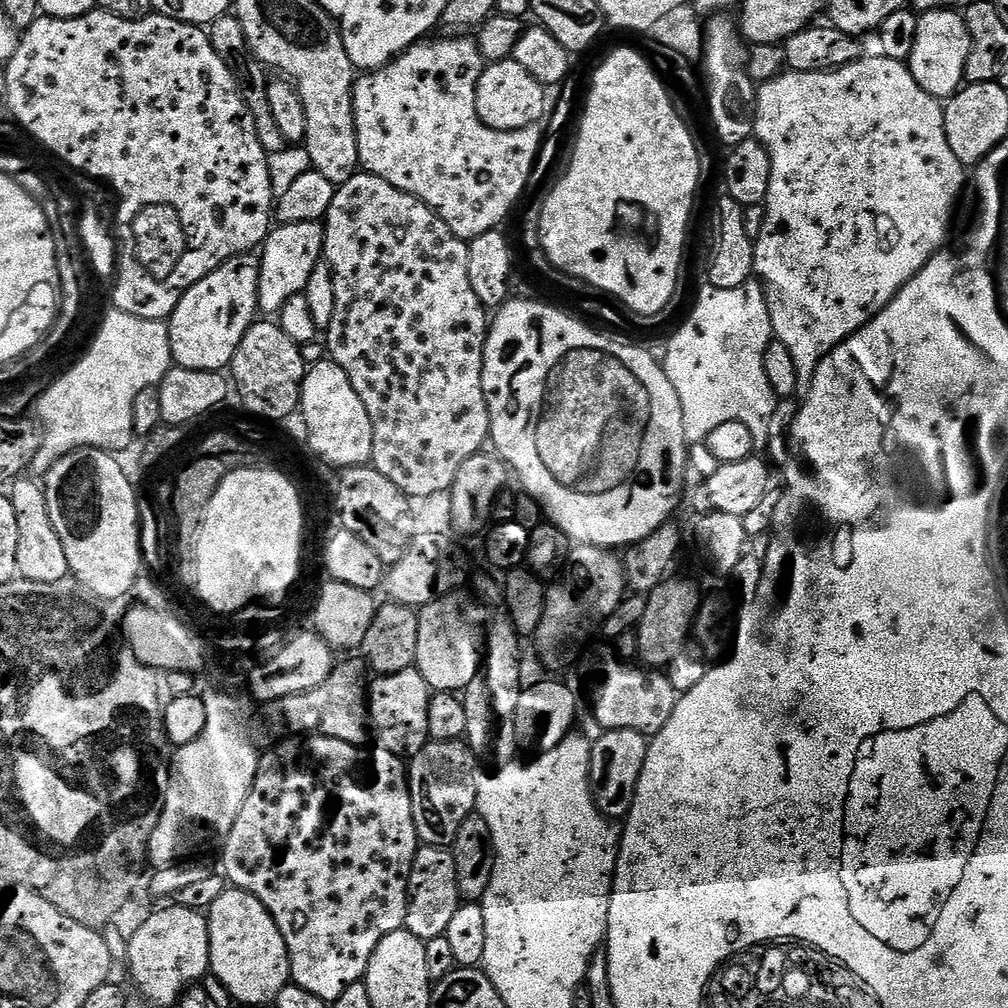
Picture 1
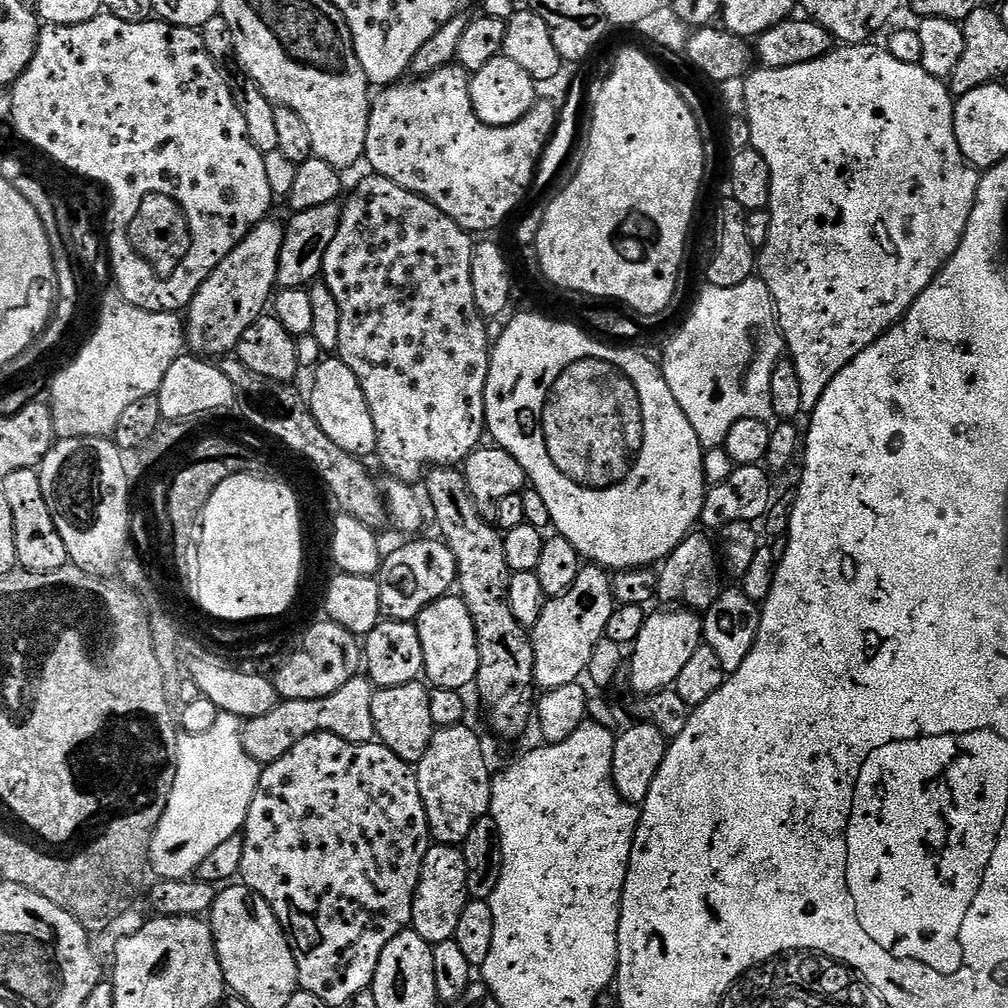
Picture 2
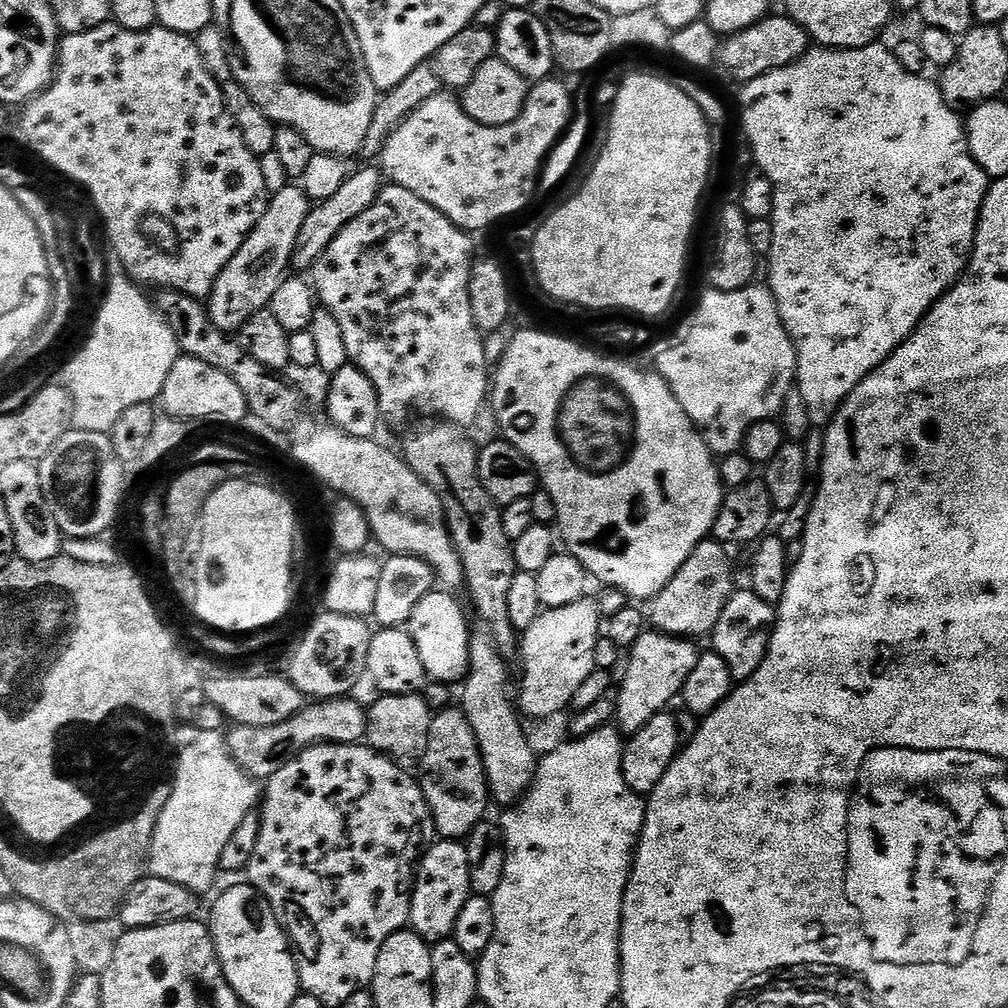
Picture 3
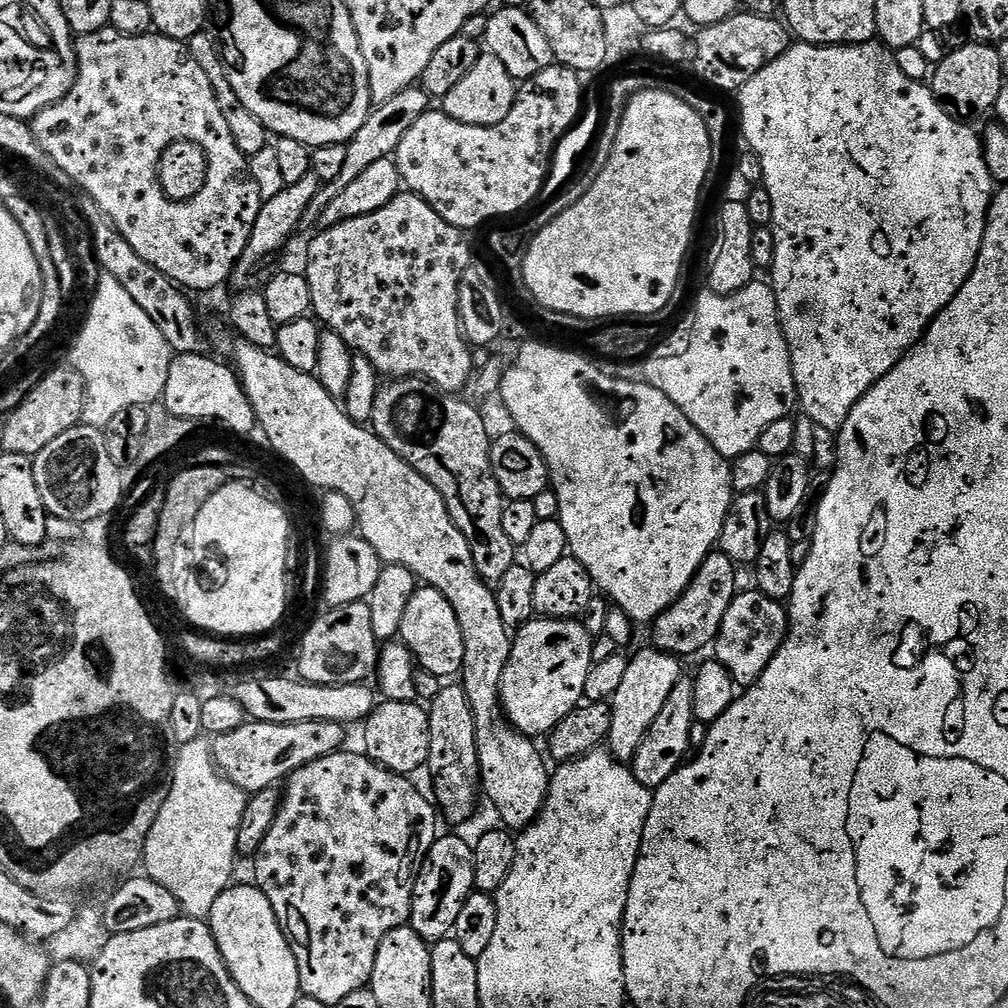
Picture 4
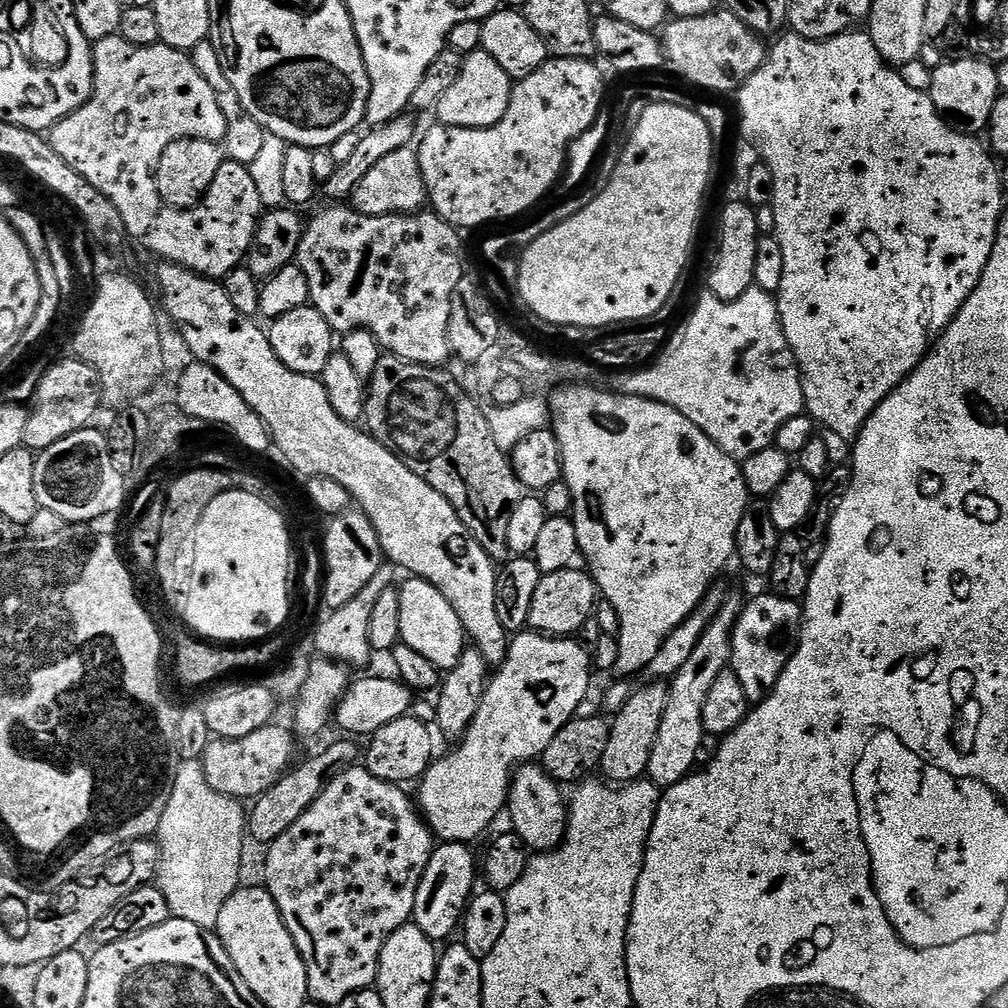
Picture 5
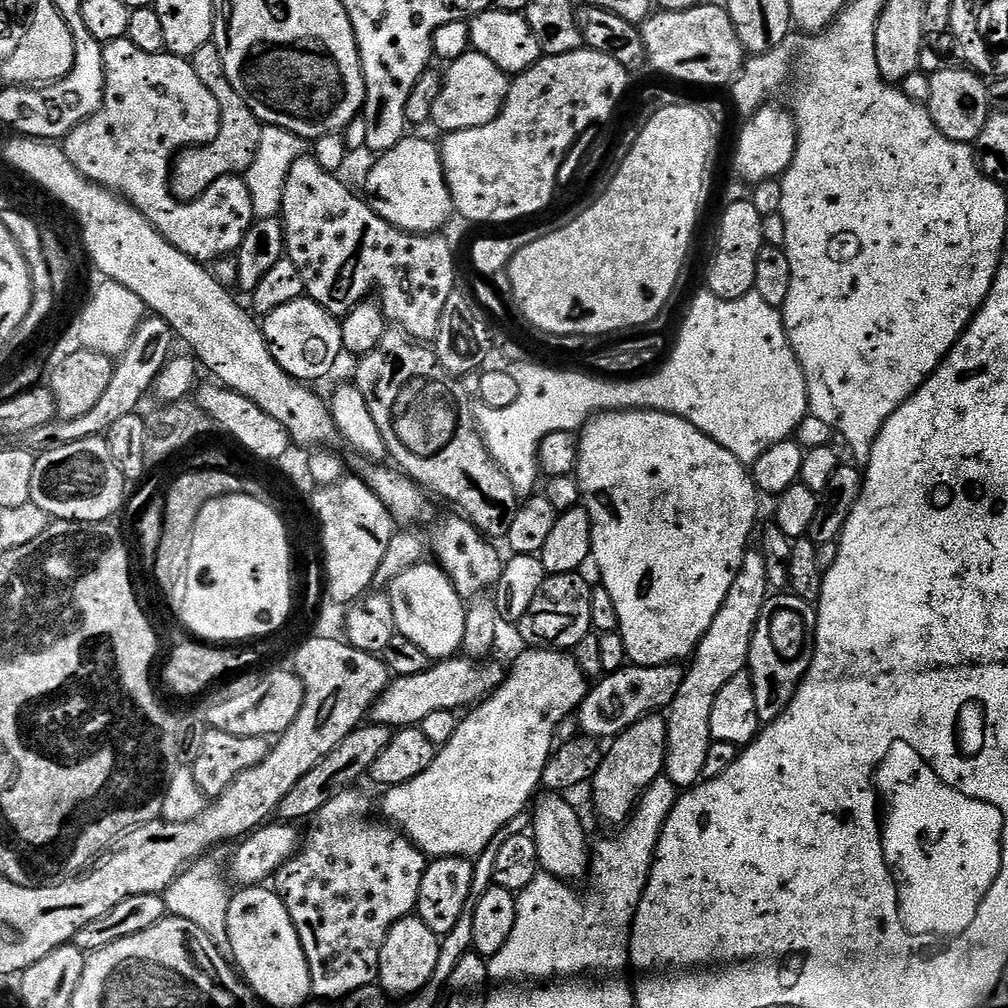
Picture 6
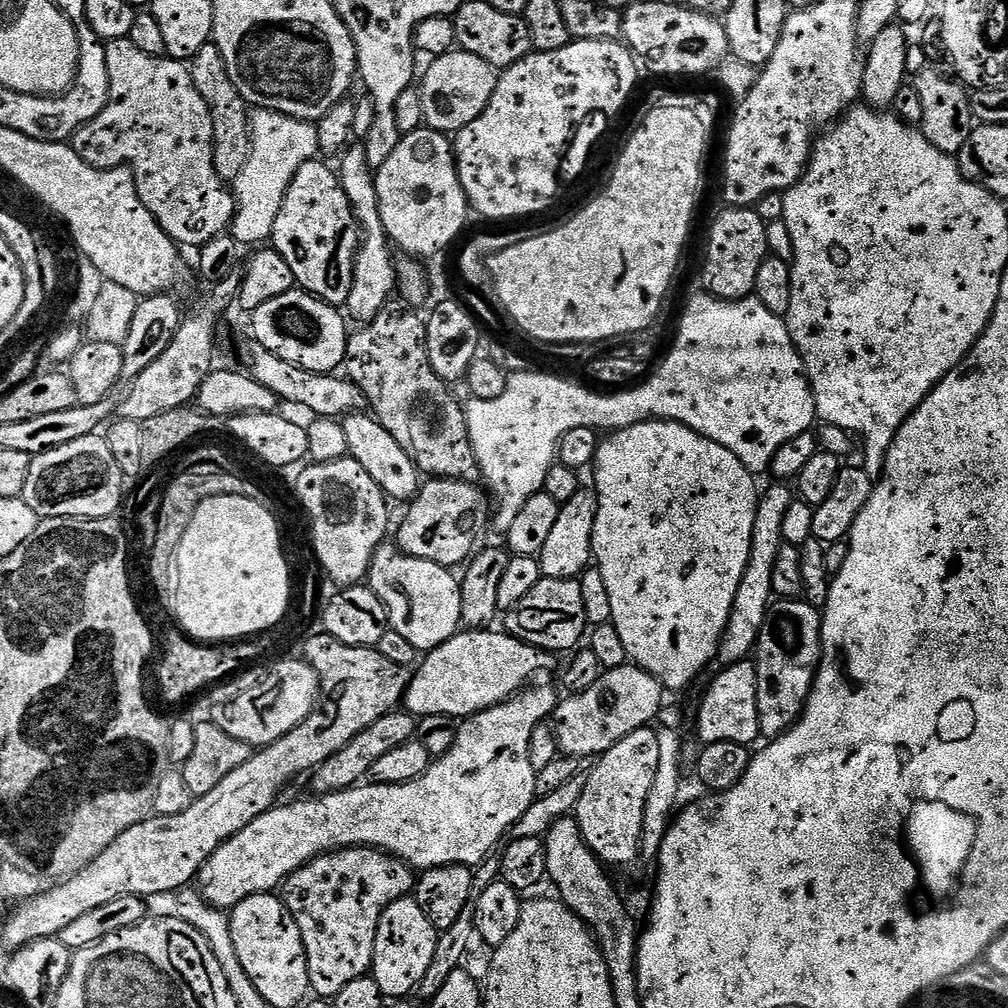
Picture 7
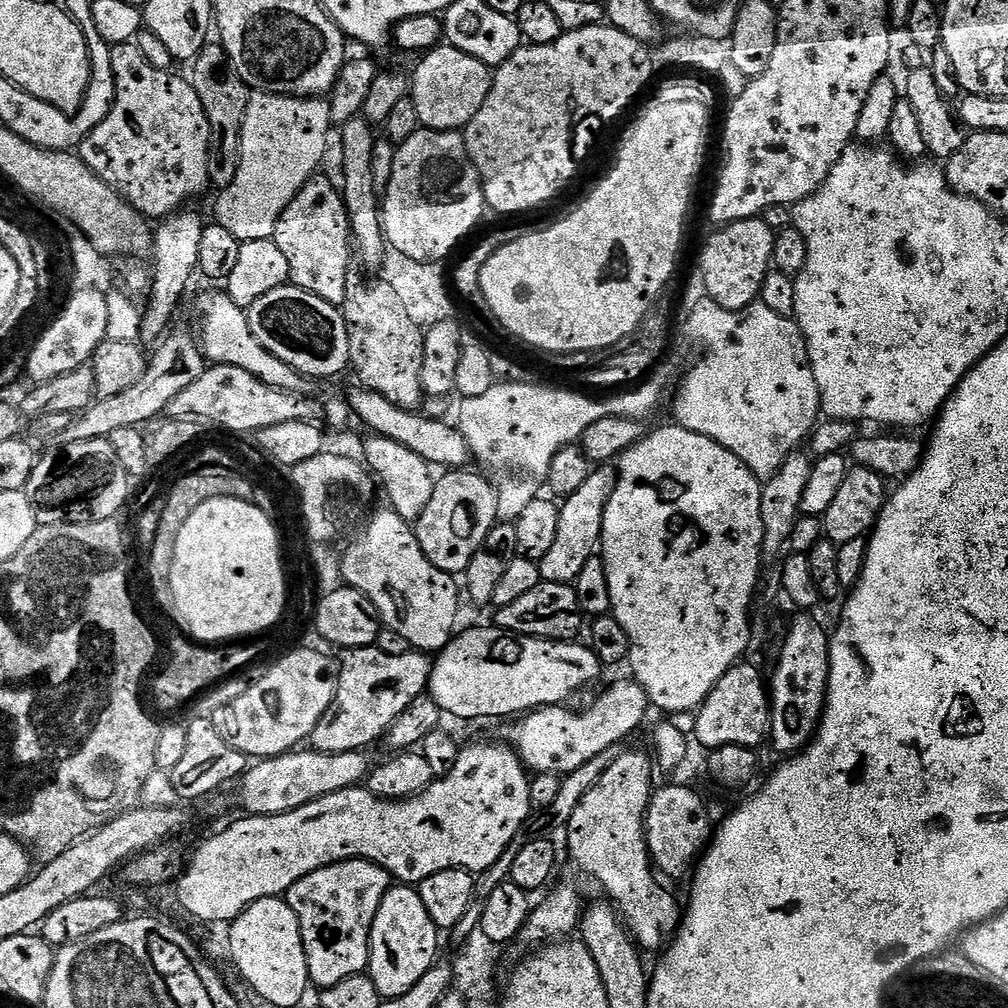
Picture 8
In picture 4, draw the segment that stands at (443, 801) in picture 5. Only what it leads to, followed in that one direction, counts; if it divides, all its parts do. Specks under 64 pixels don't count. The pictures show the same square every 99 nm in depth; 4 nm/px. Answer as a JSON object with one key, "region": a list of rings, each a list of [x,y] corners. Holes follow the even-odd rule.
{"region":[[[533,618],[523,624],[515,633],[512,641],[510,662],[504,671],[504,681],[500,687],[500,698],[504,706],[504,715],[508,723],[526,736],[544,738],[553,732],[574,709],[580,707],[584,700],[584,687],[588,675],[594,667],[592,663],[592,646],[594,637],[586,631],[579,619],[550,620]]]}

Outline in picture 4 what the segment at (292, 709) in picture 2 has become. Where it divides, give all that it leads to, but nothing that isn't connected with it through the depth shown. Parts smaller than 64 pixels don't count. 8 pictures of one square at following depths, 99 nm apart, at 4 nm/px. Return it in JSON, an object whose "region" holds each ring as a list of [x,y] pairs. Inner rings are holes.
{"region":[[[252,720],[238,726],[238,730],[230,730],[230,734],[215,737],[211,741],[212,756],[227,780],[251,794],[279,785],[302,766],[341,751],[345,747],[344,732],[345,725],[325,720],[293,724]]]}

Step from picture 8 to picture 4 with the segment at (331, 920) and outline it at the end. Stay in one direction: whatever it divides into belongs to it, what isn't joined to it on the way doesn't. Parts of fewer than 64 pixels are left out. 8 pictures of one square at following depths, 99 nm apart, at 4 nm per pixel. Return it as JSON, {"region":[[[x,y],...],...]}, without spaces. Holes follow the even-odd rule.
{"region":[[[341,750],[326,758],[318,758],[318,762],[310,762],[288,777],[286,781],[288,789],[286,787],[283,789],[280,812],[276,815],[274,826],[270,828],[270,834],[266,836],[254,857],[254,863],[256,863],[254,883],[257,888],[264,891],[266,898],[270,898],[270,906],[274,906],[274,914],[296,947],[301,993],[310,998],[318,998],[318,1002],[326,1002],[329,1006],[335,1006],[338,1002],[342,1002],[342,998],[354,994],[354,990],[369,987],[374,974],[374,962],[378,958],[378,946],[382,946],[382,938],[386,938],[386,934],[390,934],[390,930],[405,927],[412,919],[416,879],[420,876],[420,867],[424,864],[424,857],[430,854],[430,850],[438,838],[438,831],[436,832],[437,809],[427,795],[424,797],[408,781],[411,779],[407,775],[383,768],[363,751],[360,751],[361,753],[348,751]]]}

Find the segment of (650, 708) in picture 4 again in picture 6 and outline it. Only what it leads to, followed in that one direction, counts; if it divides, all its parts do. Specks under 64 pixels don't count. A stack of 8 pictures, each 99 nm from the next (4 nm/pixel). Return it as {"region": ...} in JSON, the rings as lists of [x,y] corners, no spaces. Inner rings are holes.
{"region":[[[653,714],[634,722],[601,755],[600,765],[590,781],[592,804],[608,824],[623,826],[628,823],[641,796],[664,770],[668,722],[663,715]]]}

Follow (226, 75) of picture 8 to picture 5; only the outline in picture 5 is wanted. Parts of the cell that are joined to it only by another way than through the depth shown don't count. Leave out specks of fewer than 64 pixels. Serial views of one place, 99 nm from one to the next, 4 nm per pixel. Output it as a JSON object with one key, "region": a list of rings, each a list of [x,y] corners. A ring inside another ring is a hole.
{"region":[[[211,39],[198,42],[198,46],[191,49],[192,61],[198,66],[198,70],[210,82],[218,102],[222,106],[222,112],[226,114],[228,129],[221,145],[215,140],[175,140],[162,154],[162,158],[156,167],[156,185],[158,194],[169,208],[195,208],[207,197],[210,186],[218,174],[220,167],[226,163],[226,157],[231,163],[246,164],[251,166],[254,158],[258,158],[262,151],[262,142],[266,135],[264,127],[254,118],[250,118],[244,107],[240,104],[238,94],[230,86],[230,78],[226,78],[226,67],[222,53]]]}

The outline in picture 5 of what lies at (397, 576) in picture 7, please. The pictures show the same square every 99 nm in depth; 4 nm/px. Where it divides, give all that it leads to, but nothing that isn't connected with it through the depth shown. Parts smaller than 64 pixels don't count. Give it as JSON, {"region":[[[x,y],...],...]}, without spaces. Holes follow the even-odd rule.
{"region":[[[408,578],[404,588],[399,589],[399,639],[413,648],[434,667],[450,670],[458,666],[466,647],[466,633],[454,606],[430,582]]]}

